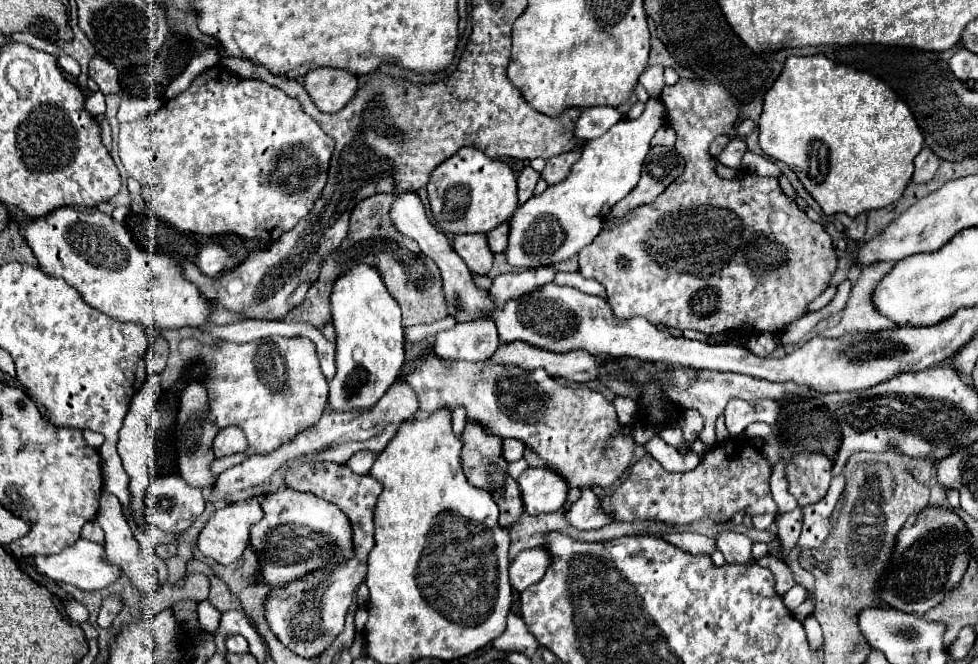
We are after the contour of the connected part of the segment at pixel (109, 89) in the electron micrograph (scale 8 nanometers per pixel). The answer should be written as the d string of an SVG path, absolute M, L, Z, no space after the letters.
M95 55L95 59L91 61L89 75L99 85L99 91L103 95L119 93L119 73L117 73L117 69L111 67L111 63L107 63L105 59L99 59L99 55Z

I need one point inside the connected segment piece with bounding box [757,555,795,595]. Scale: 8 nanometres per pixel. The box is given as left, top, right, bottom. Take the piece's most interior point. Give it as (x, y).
(784, 580)

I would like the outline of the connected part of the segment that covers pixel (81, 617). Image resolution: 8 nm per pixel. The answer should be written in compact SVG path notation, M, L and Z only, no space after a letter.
M67 601L67 613L69 613L69 617L75 621L75 623L85 623L85 621L89 621L89 611L87 611L87 607L85 605L81 605L81 603L77 603L77 601Z

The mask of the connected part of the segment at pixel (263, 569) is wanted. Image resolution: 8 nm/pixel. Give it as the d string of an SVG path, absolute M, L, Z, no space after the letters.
M291 487L267 493L261 501L263 519L251 527L249 545L259 557L259 575L253 585L279 585L287 579L299 579L315 569L339 563L351 555L351 529L343 511L325 499L295 491Z

